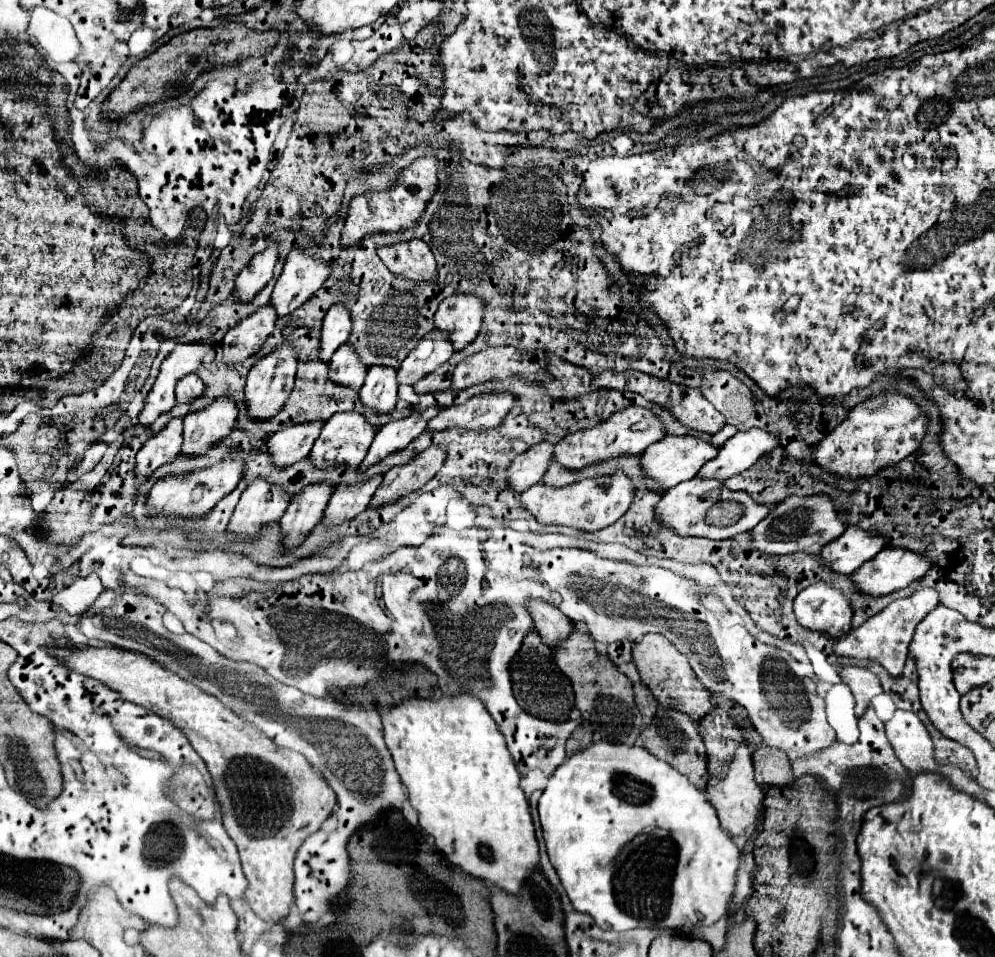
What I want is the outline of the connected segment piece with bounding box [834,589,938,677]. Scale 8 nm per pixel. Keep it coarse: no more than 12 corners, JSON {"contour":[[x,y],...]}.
{"contour":[[932,589],[890,603],[834,645],[838,657],[878,661],[902,675]]}

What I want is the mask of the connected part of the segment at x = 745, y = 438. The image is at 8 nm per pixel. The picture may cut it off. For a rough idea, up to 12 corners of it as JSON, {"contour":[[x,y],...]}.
{"contour":[[736,433],[698,477],[726,481],[752,467],[778,439]]}

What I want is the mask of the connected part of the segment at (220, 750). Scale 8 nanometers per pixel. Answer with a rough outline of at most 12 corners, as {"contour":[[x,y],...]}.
{"contour":[[142,653],[62,661],[176,723],[206,761],[264,921],[336,793],[216,697]]}

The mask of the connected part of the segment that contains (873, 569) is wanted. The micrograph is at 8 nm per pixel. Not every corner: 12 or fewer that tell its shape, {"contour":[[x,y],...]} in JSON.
{"contour":[[884,547],[850,579],[884,597],[924,577],[930,561]]}

